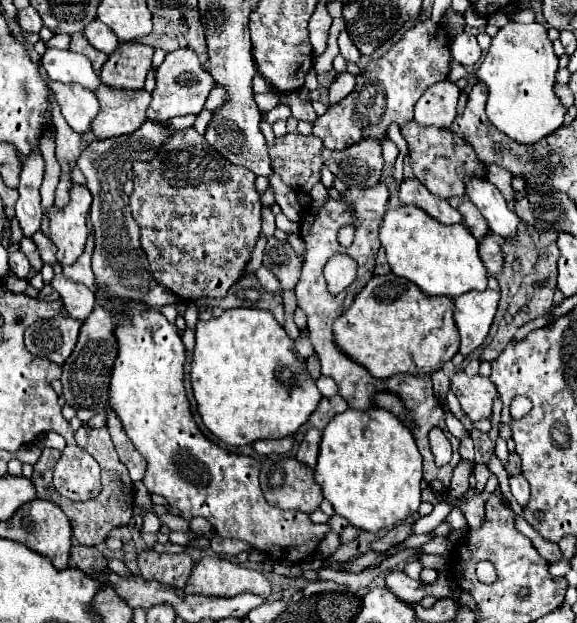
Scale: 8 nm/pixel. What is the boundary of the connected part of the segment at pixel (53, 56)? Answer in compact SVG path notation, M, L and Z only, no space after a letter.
M46 50L42 56L42 64L50 76L50 80L66 82L66 84L80 84L90 92L96 92L102 84L100 76L94 72L90 60L82 54L74 54L70 50Z

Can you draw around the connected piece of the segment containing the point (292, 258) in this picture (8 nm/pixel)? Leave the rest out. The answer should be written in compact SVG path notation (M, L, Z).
M276 236L268 238L262 264L280 280L282 290L294 290L300 280L302 260L288 242L280 242Z

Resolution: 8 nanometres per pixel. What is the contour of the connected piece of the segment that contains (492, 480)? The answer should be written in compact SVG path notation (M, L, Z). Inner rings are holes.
M492 474L488 478L488 484L484 488L484 492L480 492L478 496L474 496L472 500L464 502L462 498L454 498L454 506L460 506L464 510L466 506L466 520L468 520L468 526L470 528L480 528L484 524L484 516L486 516L486 502L488 498L492 496L492 492L498 488L498 478Z

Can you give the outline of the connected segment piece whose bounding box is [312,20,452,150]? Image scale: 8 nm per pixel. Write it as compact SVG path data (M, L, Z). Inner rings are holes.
M420 20L380 60L366 66L366 70L356 78L356 88L344 100L330 106L326 114L314 122L314 136L318 136L328 150L344 150L370 136L382 142L392 122L404 126L412 120L414 104L428 86L446 80L450 60L452 56L444 26L434 24L432 20Z

